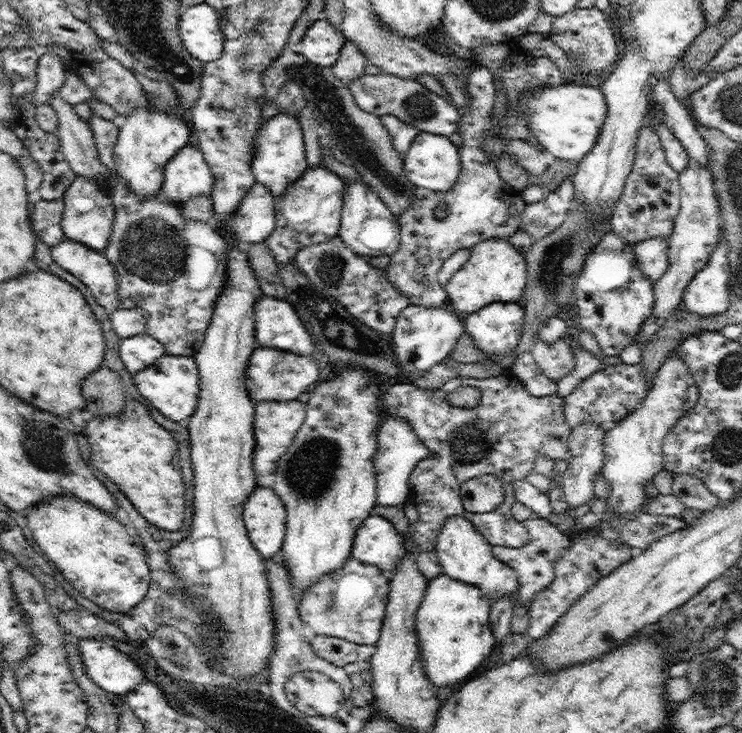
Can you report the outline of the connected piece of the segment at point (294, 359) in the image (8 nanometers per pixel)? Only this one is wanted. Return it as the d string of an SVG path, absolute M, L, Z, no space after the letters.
M256 346L246 368L246 390L255 402L264 400L292 400L318 382L318 366L312 355L297 355L277 348Z

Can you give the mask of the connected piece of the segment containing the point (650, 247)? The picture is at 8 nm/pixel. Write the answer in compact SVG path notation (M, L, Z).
M648 238L633 246L636 255L636 266L642 269L642 273L655 283L668 269L669 239Z

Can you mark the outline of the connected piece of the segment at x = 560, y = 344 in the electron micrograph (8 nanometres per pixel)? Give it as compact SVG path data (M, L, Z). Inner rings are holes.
M536 338L530 350L538 367L550 380L562 380L575 369L575 358L571 346L560 338L552 343Z

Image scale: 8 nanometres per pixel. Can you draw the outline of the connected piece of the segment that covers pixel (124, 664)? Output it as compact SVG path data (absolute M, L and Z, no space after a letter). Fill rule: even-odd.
M101 638L78 639L76 642L86 675L94 684L106 690L110 695L127 695L145 681L142 670L130 658L126 658L126 654L122 652L122 648L118 644Z

